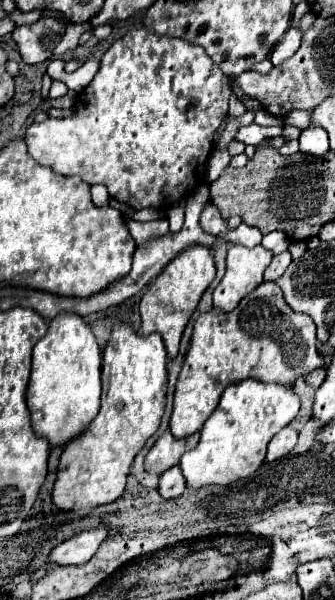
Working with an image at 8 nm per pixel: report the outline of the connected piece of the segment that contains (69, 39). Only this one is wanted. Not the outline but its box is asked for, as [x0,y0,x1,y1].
[52,22,93,58]

